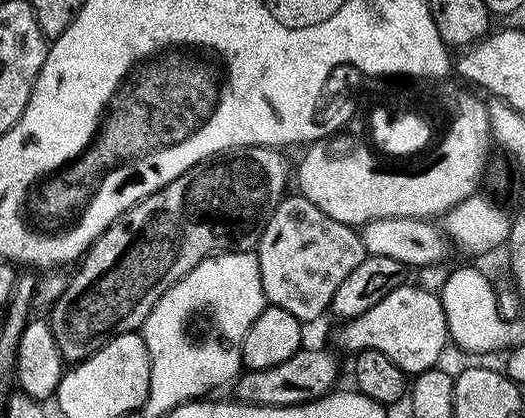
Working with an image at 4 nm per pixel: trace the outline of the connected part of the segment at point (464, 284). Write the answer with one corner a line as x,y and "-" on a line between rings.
459,268
456,272
453,270
447,272
447,281
443,283
441,289
441,299
443,301
443,309
445,310
445,318
447,319
447,335
463,352
500,352
500,354
506,353
509,349
509,343
507,343
507,326
509,324
509,319
505,315
504,309
499,307
499,297
497,295
496,288
494,289
490,282
482,276
475,268

